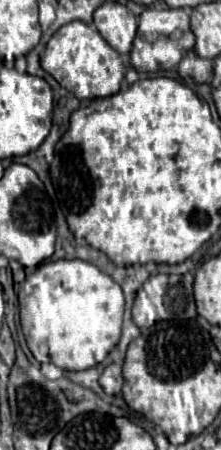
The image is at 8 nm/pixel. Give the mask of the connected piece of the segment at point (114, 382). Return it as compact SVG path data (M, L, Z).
M111 363L105 367L105 371L99 377L99 385L107 395L117 395L123 387L123 375L121 375L121 365Z

